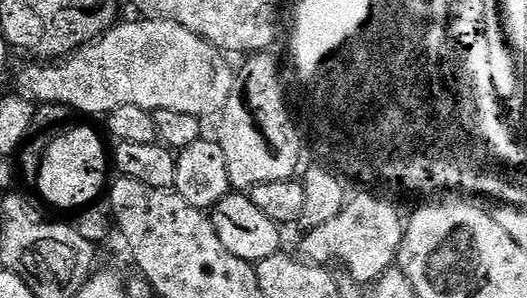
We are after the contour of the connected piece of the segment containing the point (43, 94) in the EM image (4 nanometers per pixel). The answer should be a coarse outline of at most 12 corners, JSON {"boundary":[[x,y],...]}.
{"boundary":[[136,18],[19,95],[107,117],[118,106],[207,118],[234,68],[209,40]]}

